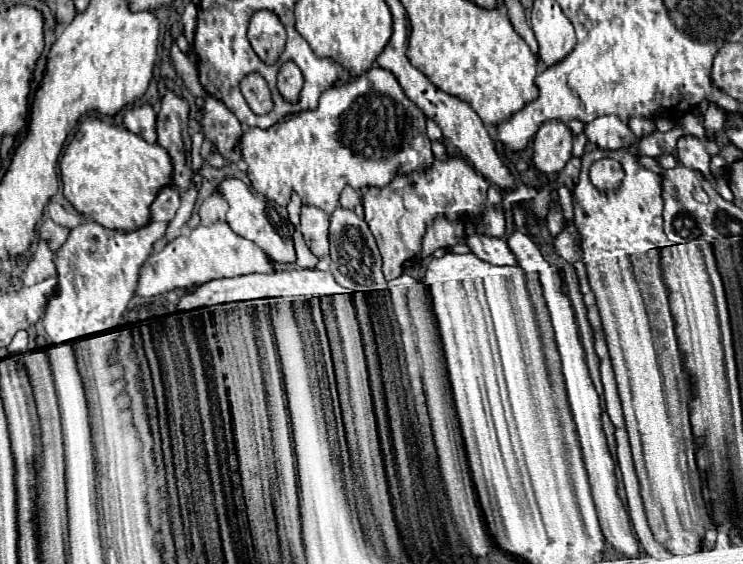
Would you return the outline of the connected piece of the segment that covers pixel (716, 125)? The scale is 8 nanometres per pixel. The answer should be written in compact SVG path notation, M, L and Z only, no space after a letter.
M711 103L707 113L703 115L703 121L705 121L707 129L723 129L725 127L725 111L721 111L715 103Z

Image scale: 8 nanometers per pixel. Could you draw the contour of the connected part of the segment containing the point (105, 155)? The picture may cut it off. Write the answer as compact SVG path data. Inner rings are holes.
M95 116L85 119L63 151L59 163L63 195L79 213L91 215L99 225L133 231L149 221L149 205L157 191L169 183L171 159L163 147L147 143L123 126L105 122Z

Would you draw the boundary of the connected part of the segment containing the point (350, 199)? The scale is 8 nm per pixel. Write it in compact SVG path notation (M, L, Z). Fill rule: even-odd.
M345 187L345 189L341 191L341 199L339 199L341 207L345 207L345 209L355 209L355 205L357 205L359 201L361 201L361 199L359 199L359 195L357 195L357 191L355 191L353 187Z

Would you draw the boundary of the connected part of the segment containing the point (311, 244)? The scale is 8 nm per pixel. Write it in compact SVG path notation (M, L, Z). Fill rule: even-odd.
M303 207L301 209L301 225L299 225L307 247L313 255L325 257L329 255L329 215L319 207Z

